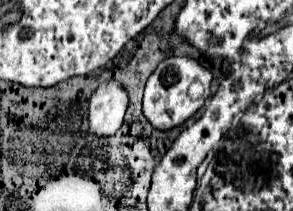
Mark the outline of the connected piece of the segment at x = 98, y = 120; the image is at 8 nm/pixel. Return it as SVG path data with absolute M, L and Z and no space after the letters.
M119 82L101 84L89 100L89 132L97 136L113 136L127 110L127 92Z

